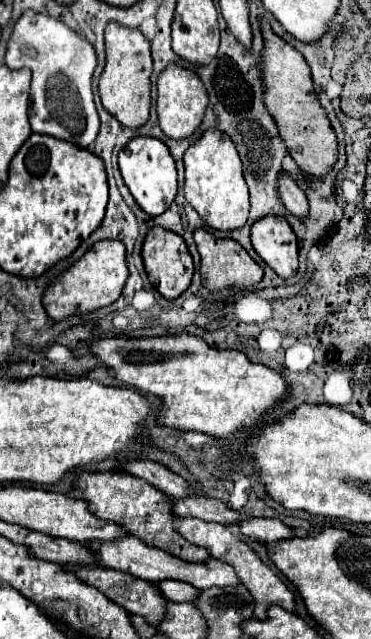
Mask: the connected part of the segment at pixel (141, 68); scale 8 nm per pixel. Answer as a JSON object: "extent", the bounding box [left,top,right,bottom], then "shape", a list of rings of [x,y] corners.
{"extent":[98,21,152,129],"shape":[[[116,21],[106,25],[104,41],[106,41],[106,63],[98,79],[98,93],[102,105],[108,113],[118,117],[118,121],[124,127],[136,129],[148,121],[150,109],[150,75],[152,75],[150,41],[142,35],[140,29],[130,29]]]}

